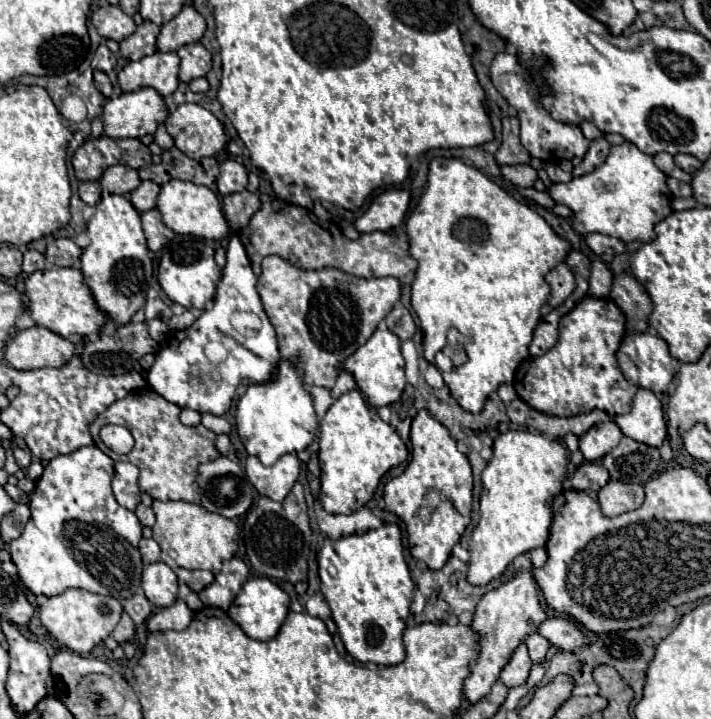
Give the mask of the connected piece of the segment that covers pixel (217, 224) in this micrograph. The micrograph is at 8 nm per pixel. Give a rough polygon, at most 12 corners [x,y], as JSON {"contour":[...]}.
{"contour":[[162,184],[158,212],[176,234],[220,240],[230,232],[216,194]]}

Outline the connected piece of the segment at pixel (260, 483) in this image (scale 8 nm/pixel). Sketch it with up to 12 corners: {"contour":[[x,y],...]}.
{"contour":[[286,454],[272,466],[246,460],[260,496],[282,502],[298,480],[300,462]]}

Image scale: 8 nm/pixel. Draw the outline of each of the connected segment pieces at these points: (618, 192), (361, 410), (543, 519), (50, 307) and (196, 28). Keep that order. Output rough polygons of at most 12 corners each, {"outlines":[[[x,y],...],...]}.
{"outlines":[[[630,142],[552,184],[572,226],[652,242],[672,212],[666,174]],[[358,390],[320,424],[320,496],[364,508],[408,458]],[[508,430],[482,472],[468,582],[544,546],[568,451]],[[78,268],[24,282],[28,316],[74,340],[104,324]],[[184,6],[156,40],[160,52],[200,42],[206,22]]]}

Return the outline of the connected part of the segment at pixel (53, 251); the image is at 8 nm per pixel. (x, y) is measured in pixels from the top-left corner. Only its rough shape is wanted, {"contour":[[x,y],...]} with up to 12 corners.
{"contour":[[54,238],[46,260],[76,266],[82,250],[70,238]]}

